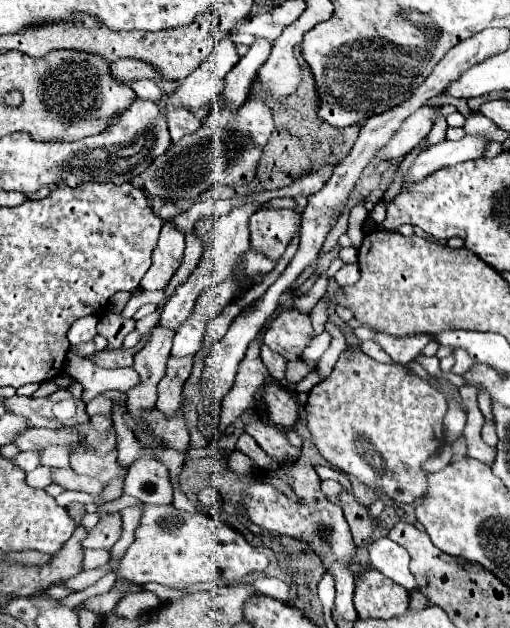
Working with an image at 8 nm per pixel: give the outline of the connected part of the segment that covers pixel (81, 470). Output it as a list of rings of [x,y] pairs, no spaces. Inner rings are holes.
[[[71,446],[69,448],[69,458],[71,458],[71,468],[77,474],[87,474],[103,482],[107,486],[115,476],[125,476],[127,470],[123,470],[117,464],[117,450],[109,452],[107,456],[97,456],[95,452],[85,452],[83,446]]]

